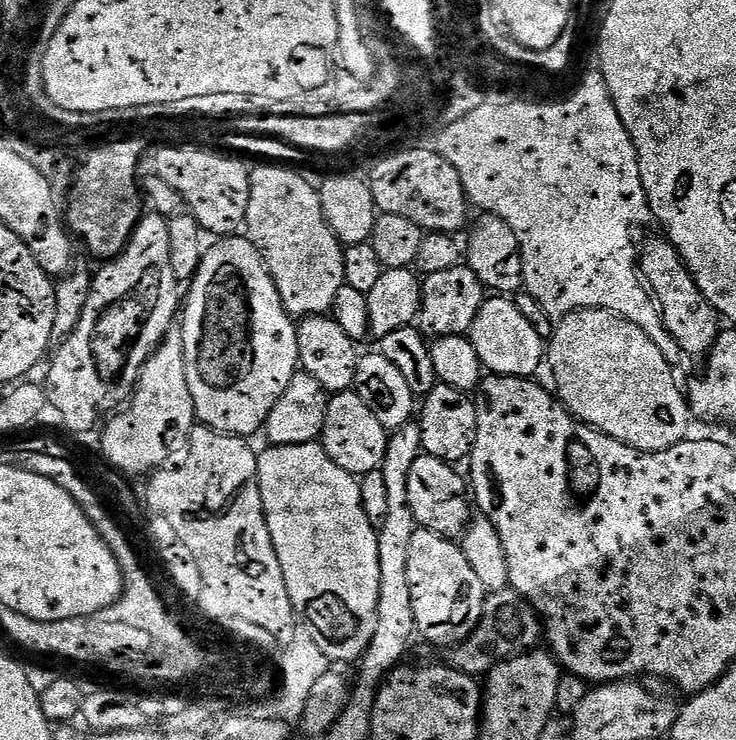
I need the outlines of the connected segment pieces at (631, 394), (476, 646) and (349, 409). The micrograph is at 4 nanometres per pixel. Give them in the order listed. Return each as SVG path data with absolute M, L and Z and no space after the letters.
M583 308L577 312L571 312L559 317L555 324L556 329L552 332L552 340L550 336L546 344L546 368L552 371L552 380L556 383L556 388L554 387L555 395L560 403L576 417L577 421L587 424L589 428L595 428L597 432L603 432L605 436L613 436L618 442L622 442L631 448L637 448L639 452L665 452L667 448L673 448L689 435L690 405L685 393L683 391L676 392L676 380L672 377L671 370L668 369L670 367L668 357L660 351L658 345L637 324L632 324L624 317L601 308Z
M511 590L493 592L484 601L478 626L474 626L472 633L449 651L452 653L446 660L464 675L484 678L503 660L511 660L514 656L522 656L526 652L533 651L539 645L536 644L539 640L541 643L542 624L528 601Z
M356 391L337 392L329 399L322 443L326 454L330 454L330 458L338 462L338 466L342 466L342 470L351 472L357 478L377 471L384 463L389 435L389 429L384 428L382 422L378 422L370 406L362 402Z

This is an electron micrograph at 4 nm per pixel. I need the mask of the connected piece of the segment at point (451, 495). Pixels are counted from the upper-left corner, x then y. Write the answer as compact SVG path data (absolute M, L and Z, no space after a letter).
M422 454L416 459L414 466L410 466L410 478L406 482L406 494L410 502L410 510L417 525L431 532L436 532L439 536L449 538L463 537L470 523L470 517L468 517L468 504L470 508L470 500L468 496L467 498L464 497L464 490L466 494L466 480L463 475L460 477L455 470L457 469L451 463L439 460L438 457Z

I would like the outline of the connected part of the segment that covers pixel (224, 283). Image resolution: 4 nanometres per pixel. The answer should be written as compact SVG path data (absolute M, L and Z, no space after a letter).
M233 234L217 239L215 243L209 252L207 249L201 255L198 270L187 285L188 292L186 288L182 300L186 386L190 386L196 419L201 425L214 432L252 438L259 428L261 431L267 425L268 415L296 377L300 364L297 325L284 309L276 283L264 264L264 257L251 240Z

